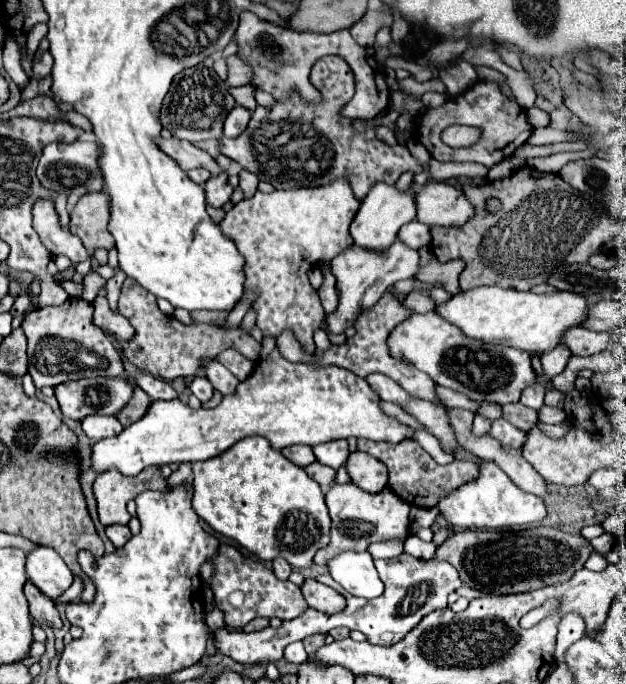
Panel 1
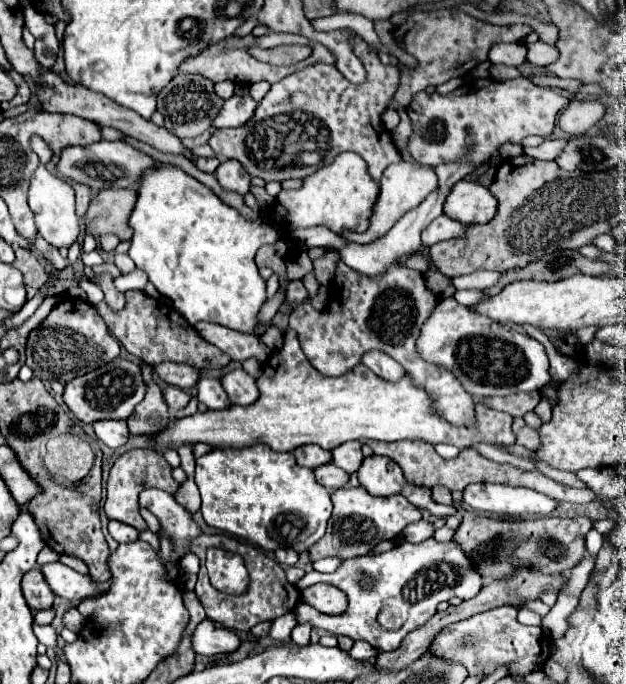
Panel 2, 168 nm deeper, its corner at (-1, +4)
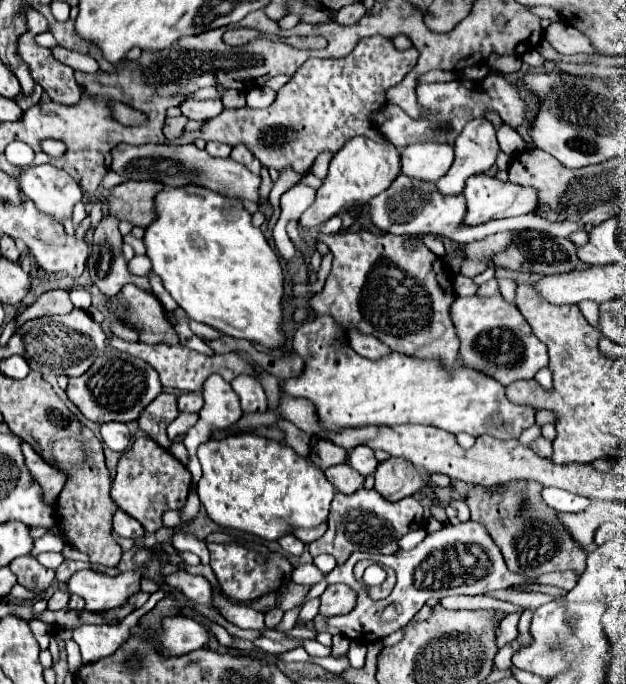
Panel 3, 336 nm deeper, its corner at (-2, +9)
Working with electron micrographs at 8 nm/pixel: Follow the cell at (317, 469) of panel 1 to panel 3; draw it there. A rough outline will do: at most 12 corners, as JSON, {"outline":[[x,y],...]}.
{"outline":[[334,465],[324,471],[340,493],[362,487],[364,475],[350,465]]}

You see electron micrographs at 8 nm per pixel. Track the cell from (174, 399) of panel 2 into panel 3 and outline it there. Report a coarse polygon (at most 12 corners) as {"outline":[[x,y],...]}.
{"outline":[[182,393],[178,397],[180,411],[200,411],[200,393]]}

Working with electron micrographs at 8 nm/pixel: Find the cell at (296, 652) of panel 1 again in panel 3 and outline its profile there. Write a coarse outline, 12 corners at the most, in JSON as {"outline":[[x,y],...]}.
{"outline":[[318,599],[308,601],[298,613],[298,625],[318,615]]}

